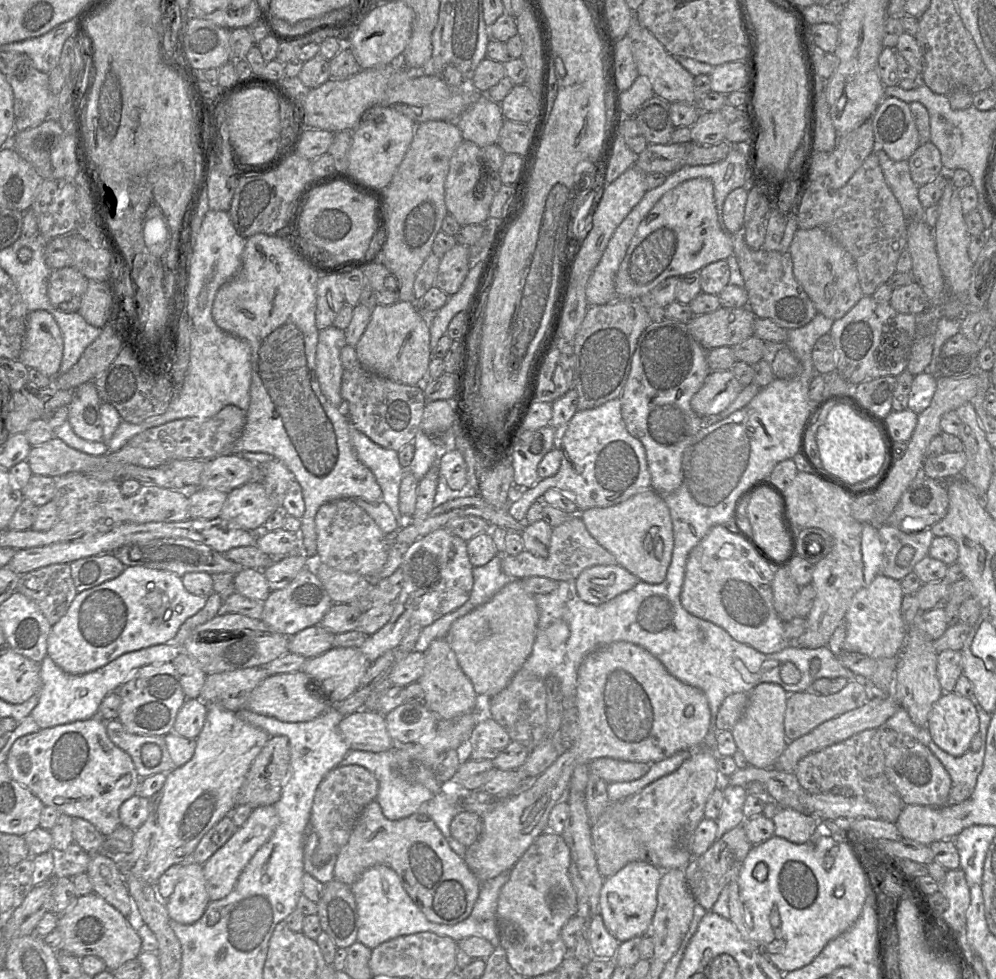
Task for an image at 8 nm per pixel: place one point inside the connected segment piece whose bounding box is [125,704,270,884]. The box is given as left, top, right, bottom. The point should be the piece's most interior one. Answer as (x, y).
(195, 796)

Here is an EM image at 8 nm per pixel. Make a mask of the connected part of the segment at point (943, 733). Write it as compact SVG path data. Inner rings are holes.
M944 692L932 705L925 727L940 749L961 756L969 750L972 738L979 731L979 718L971 699Z

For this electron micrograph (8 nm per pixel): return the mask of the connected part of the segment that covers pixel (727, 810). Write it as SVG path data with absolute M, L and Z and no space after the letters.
M721 782L718 788L722 790L723 804L716 819L716 839L744 823L743 804L747 795L746 787L743 786L732 786Z

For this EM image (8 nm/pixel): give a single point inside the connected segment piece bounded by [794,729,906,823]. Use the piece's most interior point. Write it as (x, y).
(857, 763)

